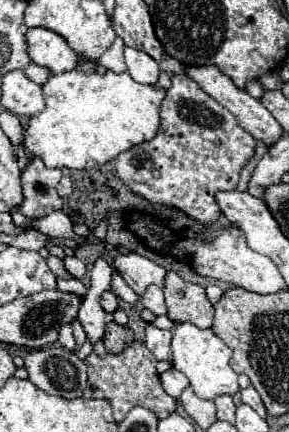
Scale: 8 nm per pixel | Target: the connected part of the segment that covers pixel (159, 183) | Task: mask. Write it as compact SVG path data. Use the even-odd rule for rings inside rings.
M186 74L172 76L172 86L166 92L160 116L162 122L156 138L118 154L116 172L132 192L148 202L176 206L210 228L220 216L214 192L236 188L244 164L254 154L256 140L240 128L230 110L202 92Z

